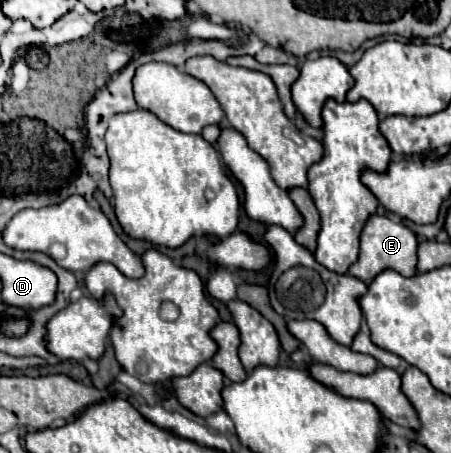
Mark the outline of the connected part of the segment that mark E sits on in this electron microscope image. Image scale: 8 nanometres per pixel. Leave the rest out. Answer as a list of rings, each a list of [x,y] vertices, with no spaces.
[[[372,215],[360,233],[360,255],[358,261],[348,269],[348,275],[358,277],[366,285],[384,269],[394,269],[404,277],[412,277],[416,273],[416,235],[402,223],[394,223],[388,217]]]

